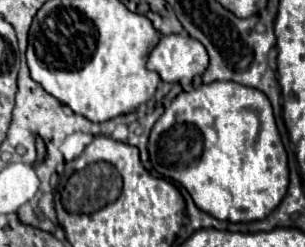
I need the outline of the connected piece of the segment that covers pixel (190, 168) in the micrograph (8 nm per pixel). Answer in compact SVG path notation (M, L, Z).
M214 81L190 93L182 91L154 123L148 151L150 163L160 175L180 183L198 209L220 221L248 223L264 219L280 205L288 189L286 151L276 129L270 101L262 91L234 81Z

